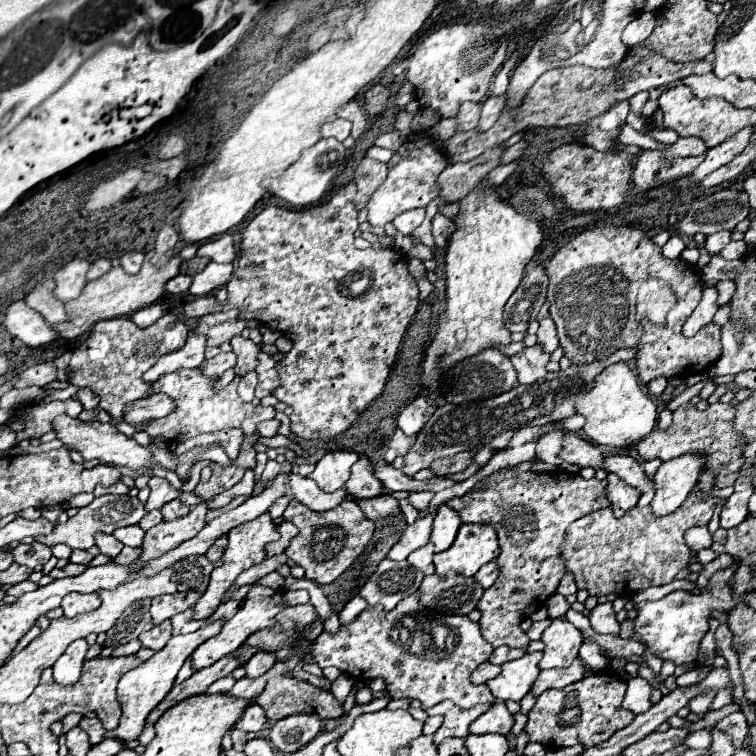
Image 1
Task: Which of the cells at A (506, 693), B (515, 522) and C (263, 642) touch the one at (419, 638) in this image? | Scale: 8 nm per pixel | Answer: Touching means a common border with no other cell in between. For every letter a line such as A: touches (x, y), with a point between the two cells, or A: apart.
A: touches (491, 692)
B: touches (484, 637)
C: touches (311, 651)

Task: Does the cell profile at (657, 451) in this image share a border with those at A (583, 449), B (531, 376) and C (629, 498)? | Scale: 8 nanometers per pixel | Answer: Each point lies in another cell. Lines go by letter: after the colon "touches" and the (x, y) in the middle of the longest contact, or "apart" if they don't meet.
A: apart
B: apart
C: apart

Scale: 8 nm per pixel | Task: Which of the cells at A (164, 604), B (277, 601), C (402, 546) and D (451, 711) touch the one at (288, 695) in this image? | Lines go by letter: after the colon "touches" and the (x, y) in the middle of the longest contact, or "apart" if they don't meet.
A: apart
B: apart
C: apart
D: apart

